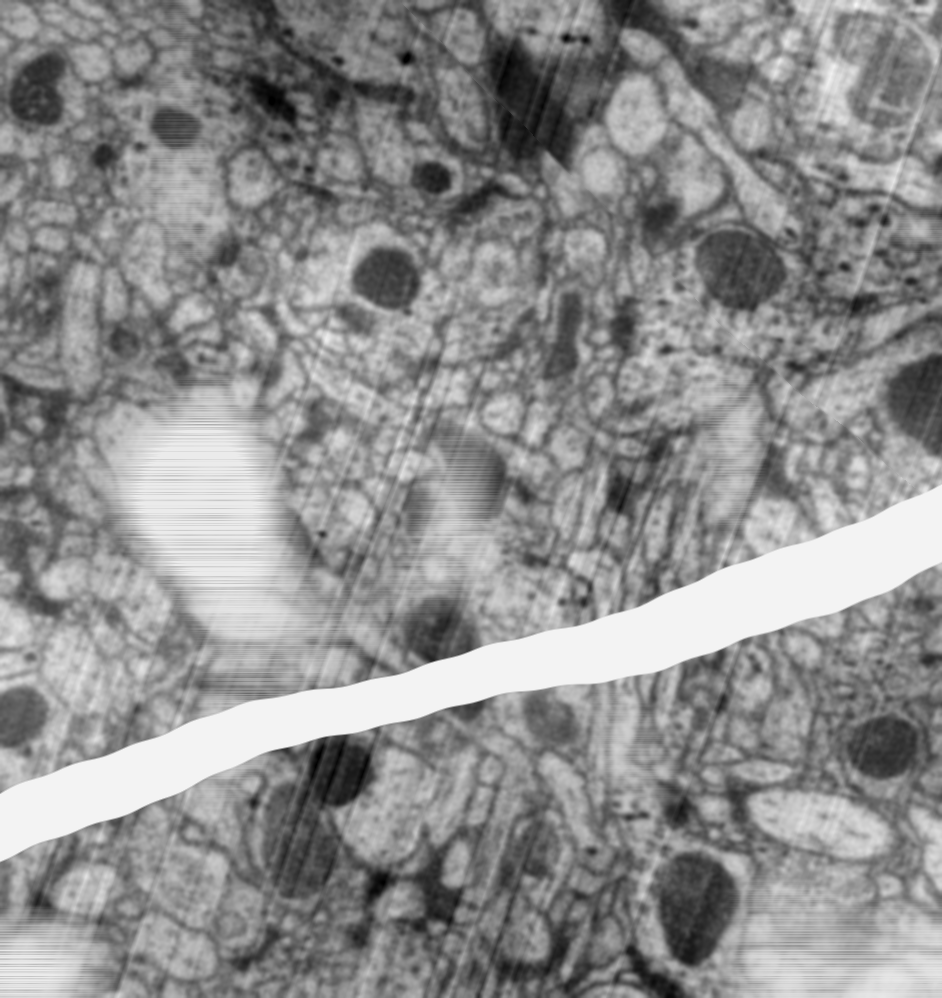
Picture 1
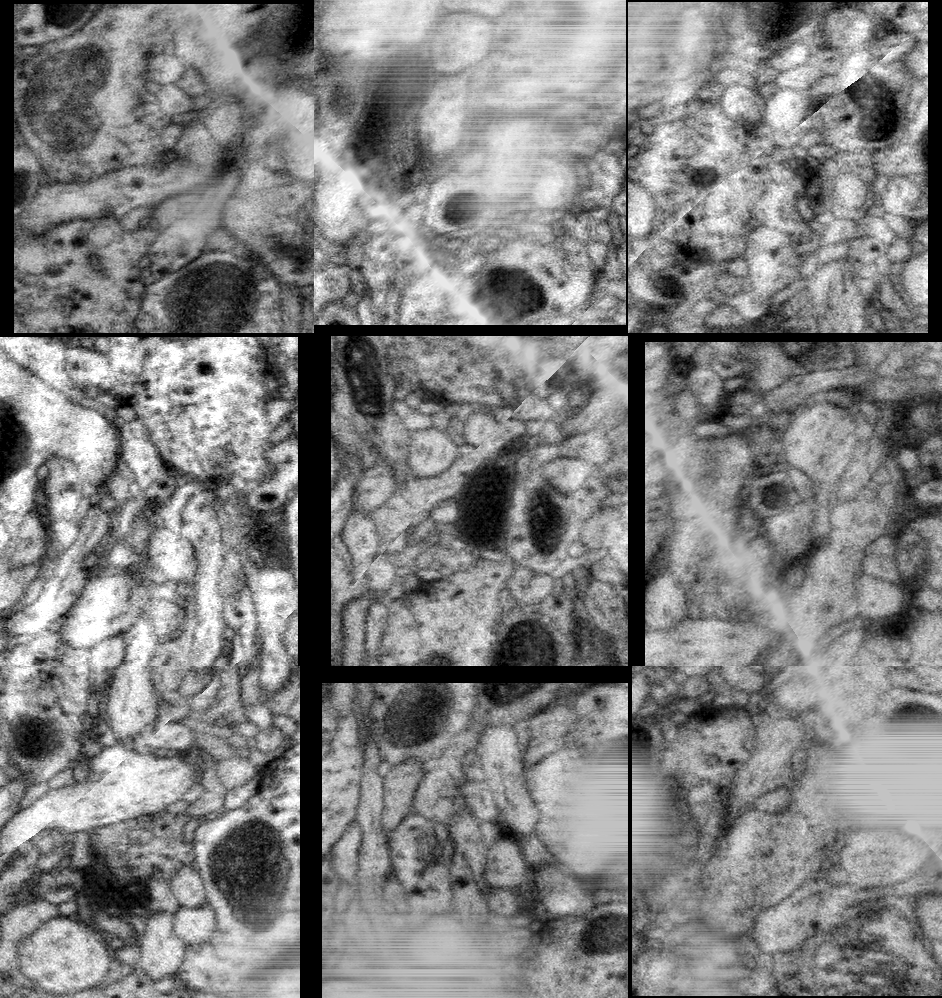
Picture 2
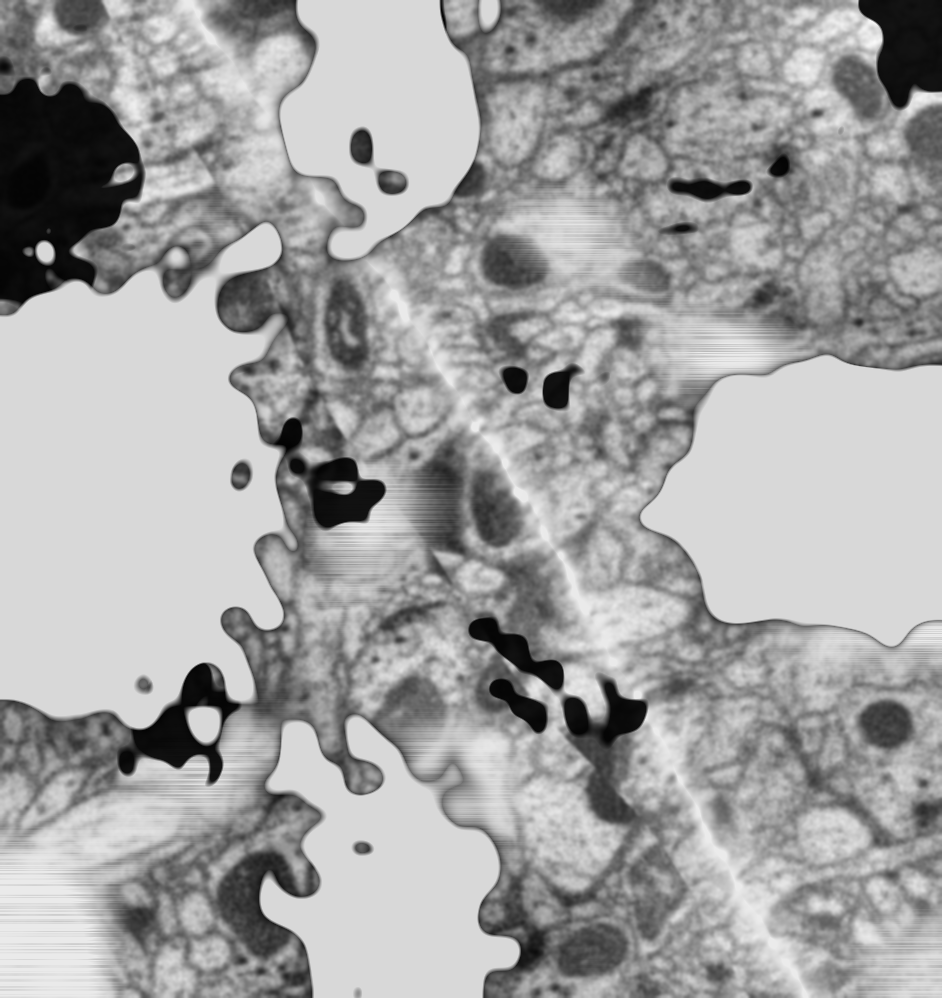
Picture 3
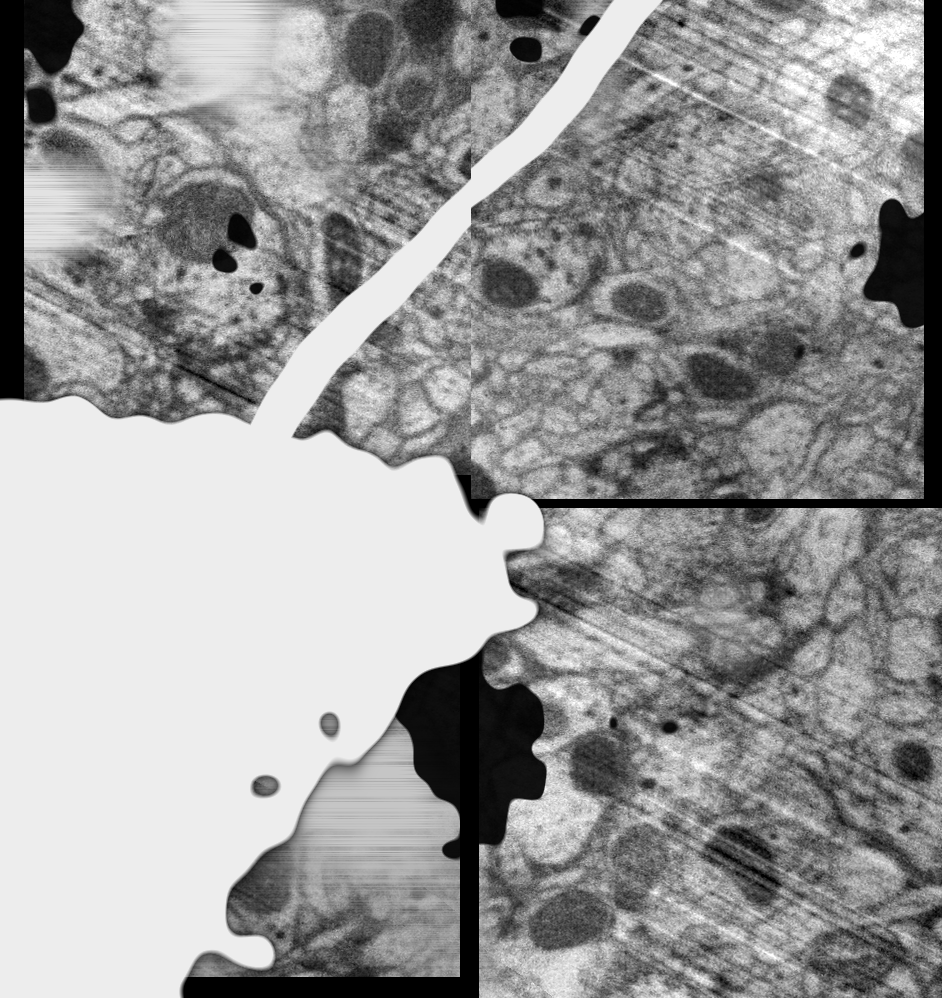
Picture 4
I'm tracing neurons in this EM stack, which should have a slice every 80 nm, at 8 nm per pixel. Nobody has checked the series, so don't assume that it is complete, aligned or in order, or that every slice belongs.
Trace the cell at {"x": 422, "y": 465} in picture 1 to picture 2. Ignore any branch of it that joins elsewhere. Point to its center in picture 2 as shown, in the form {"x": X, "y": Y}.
{"x": 566, "y": 475}

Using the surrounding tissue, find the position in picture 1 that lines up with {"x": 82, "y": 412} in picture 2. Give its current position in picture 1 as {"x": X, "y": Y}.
{"x": 838, "y": 375}

